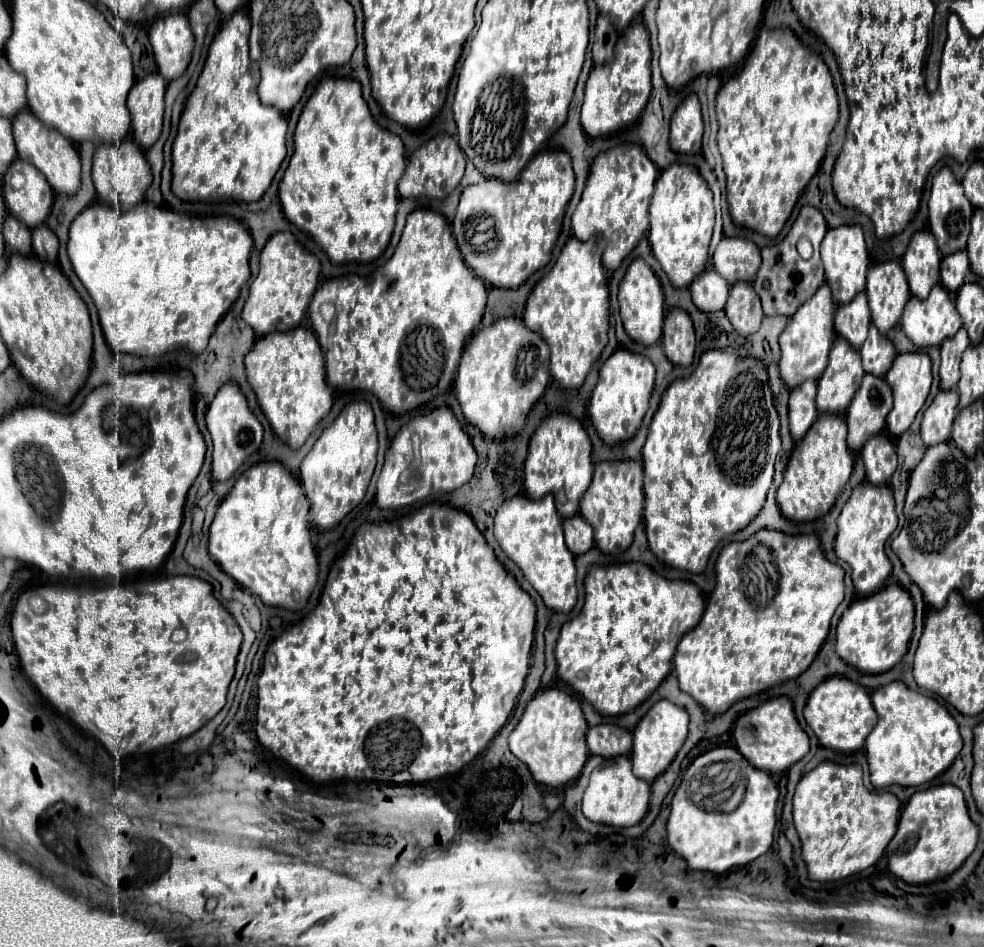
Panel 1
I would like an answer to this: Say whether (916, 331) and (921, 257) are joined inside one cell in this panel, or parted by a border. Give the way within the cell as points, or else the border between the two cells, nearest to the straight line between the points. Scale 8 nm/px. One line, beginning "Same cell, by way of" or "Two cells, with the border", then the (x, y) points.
Two cells, with the border (912, 295), (920, 299), (925, 299), (927, 298), (927, 296), (929, 296), (929, 292), (933, 289), (933, 286), (936, 286), (938, 283), (940, 283)

